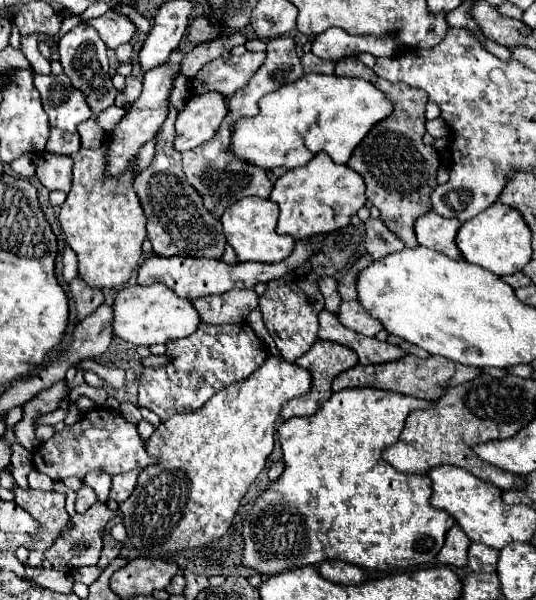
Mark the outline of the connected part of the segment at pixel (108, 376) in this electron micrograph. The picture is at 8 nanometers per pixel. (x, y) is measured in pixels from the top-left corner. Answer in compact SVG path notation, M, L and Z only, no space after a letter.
M85 360L75 366L77 370L92 370L114 389L118 389L125 383L125 370L102 366L94 360Z

